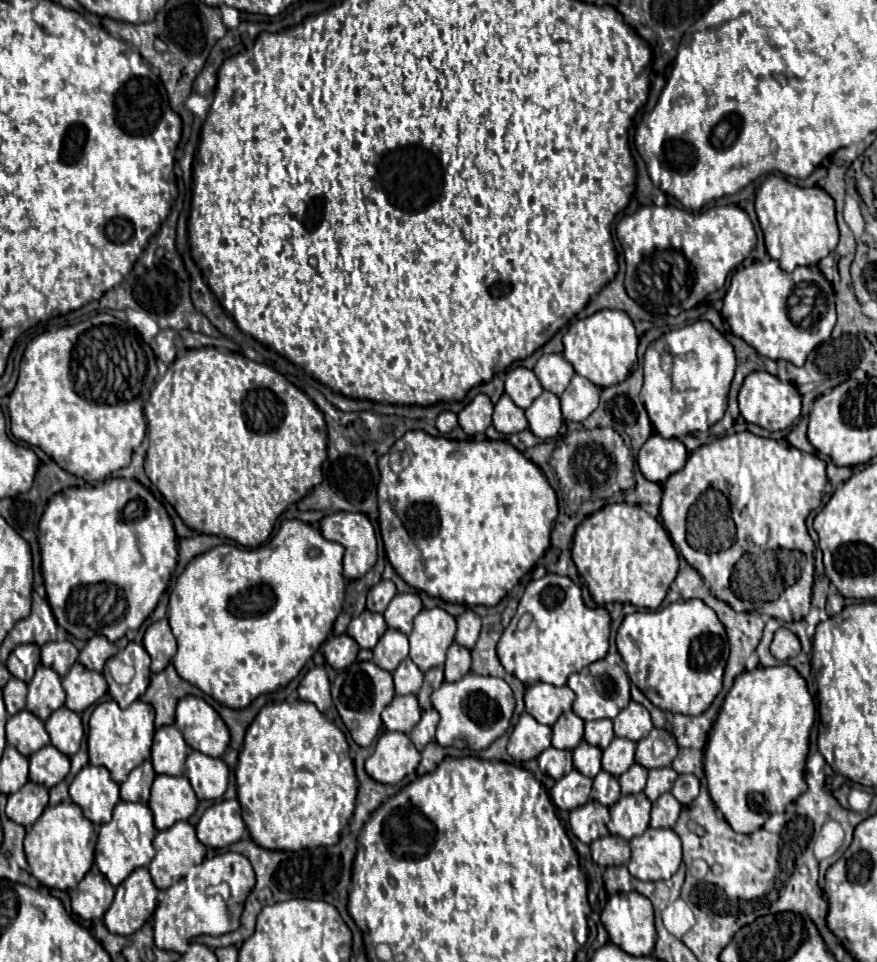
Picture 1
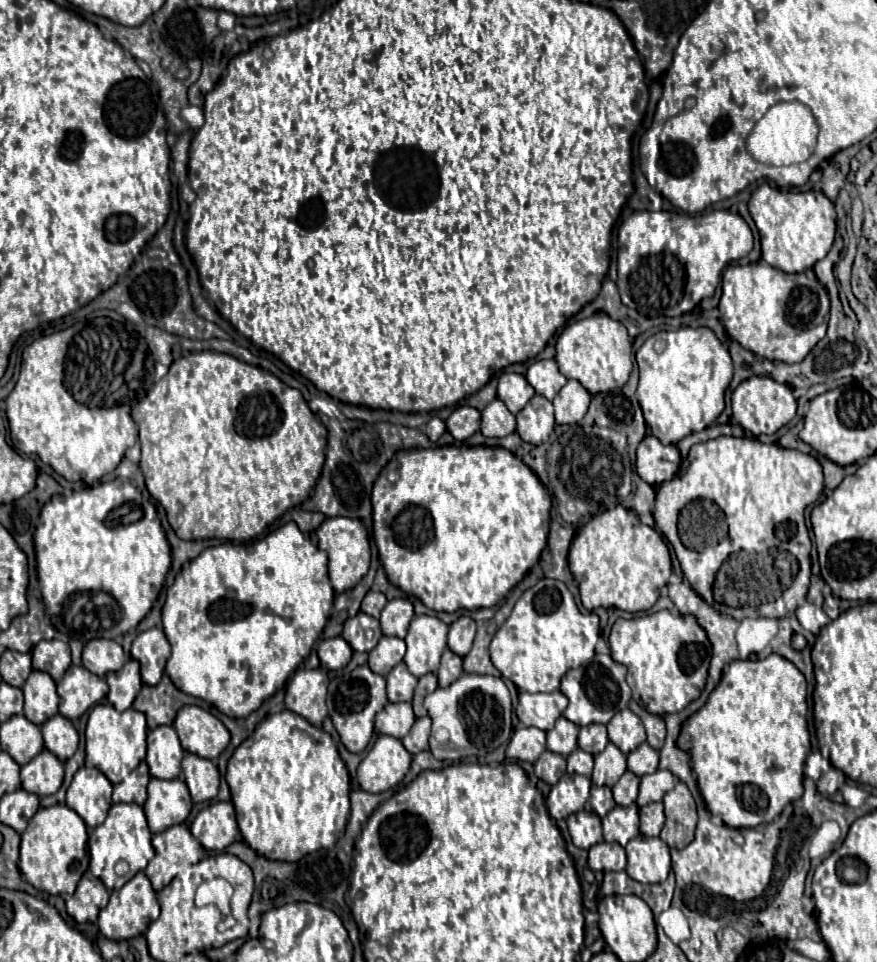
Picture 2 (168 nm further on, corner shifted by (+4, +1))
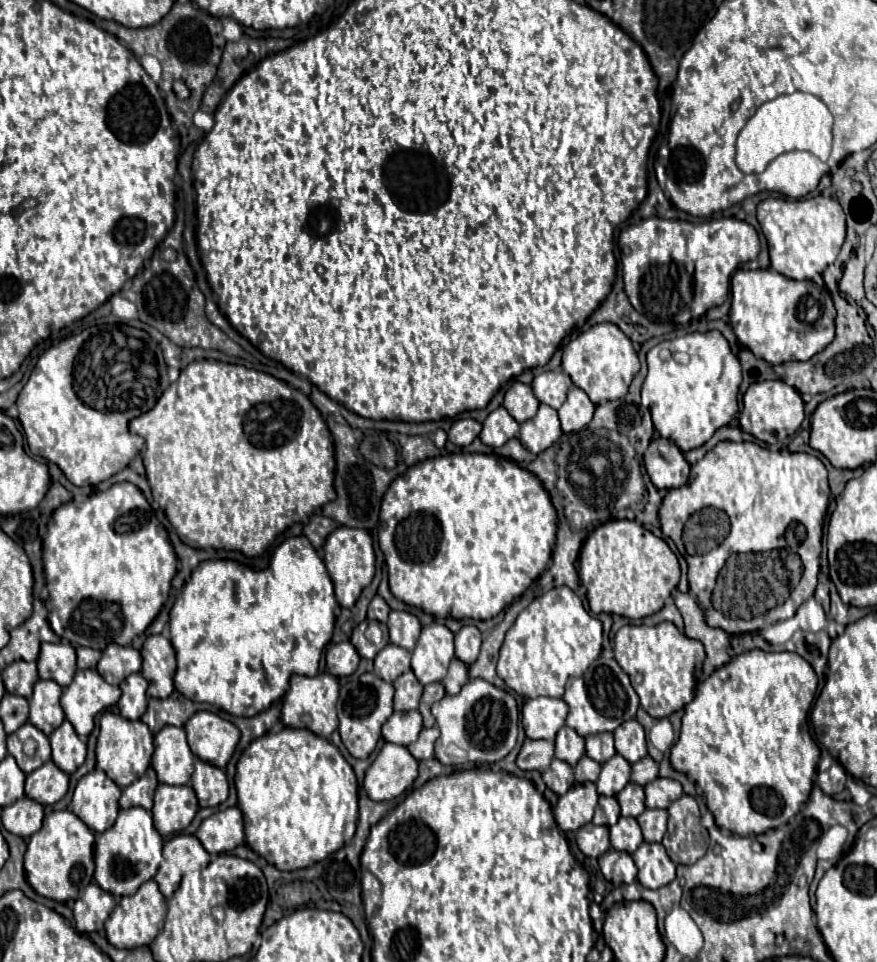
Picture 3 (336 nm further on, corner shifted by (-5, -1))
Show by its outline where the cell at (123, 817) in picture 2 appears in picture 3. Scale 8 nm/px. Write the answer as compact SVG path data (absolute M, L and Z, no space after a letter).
M127 808L127 810L121 810L115 824L97 836L97 842L95 842L95 882L109 894L113 896L129 896L133 892L137 892L137 888L151 880L163 860L163 838L159 836L159 832L155 830L153 826L153 818L151 818L151 812L143 810L143 808Z

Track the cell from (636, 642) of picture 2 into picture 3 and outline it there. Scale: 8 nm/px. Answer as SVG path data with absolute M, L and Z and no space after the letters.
M661 622L657 626L623 626L615 634L613 652L617 664L631 678L631 686L641 700L641 708L653 718L667 718L693 700L697 686L695 676L699 676L703 668L705 652L701 642L689 640L675 628L675 624Z

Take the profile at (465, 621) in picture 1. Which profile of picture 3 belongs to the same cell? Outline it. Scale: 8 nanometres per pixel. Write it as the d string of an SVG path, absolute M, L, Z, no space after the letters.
M463 626L457 634L455 634L455 656L463 662L463 664L473 664L479 656L481 650L481 632L475 626Z

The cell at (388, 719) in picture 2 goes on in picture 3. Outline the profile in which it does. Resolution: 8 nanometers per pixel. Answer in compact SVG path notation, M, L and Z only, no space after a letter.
M417 710L393 712L393 716L383 724L383 738L399 746L409 746L413 740L417 740L421 728L421 714Z

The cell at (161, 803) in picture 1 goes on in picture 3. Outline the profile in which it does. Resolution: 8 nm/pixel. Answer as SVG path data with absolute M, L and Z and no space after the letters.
M159 784L155 792L155 806L151 810L153 824L161 836L171 836L185 830L199 810L197 796L189 784L167 786Z

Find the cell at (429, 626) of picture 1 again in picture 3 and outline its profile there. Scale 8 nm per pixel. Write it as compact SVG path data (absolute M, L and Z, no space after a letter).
M431 624L421 630L415 656L415 676L427 686L443 680L453 658L453 632L445 624Z

